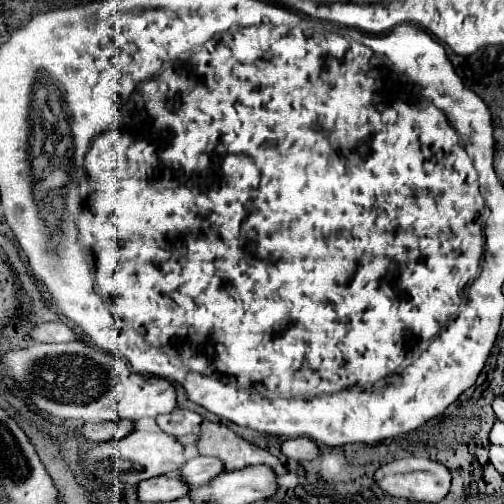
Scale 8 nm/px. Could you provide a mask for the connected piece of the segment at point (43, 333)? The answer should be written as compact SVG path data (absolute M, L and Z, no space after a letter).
M62 322L38 324L30 330L30 336L38 342L72 342L72 340L76 340L76 332Z

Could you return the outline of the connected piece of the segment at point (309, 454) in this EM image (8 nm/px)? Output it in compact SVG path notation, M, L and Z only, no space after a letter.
M294 438L294 440L286 440L282 442L282 448L280 448L288 458L294 458L298 462L304 462L304 460L314 460L320 452L318 452L318 446L316 442L308 440L308 438Z

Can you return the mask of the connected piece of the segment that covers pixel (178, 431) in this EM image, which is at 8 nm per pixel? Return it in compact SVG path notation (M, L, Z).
M176 408L170 414L158 416L158 424L162 430L174 434L174 436L186 436L194 434L202 426L202 416L188 408Z

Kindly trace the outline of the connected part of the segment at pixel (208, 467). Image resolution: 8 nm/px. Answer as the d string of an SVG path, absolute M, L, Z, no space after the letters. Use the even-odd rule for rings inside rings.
M194 456L182 466L180 474L190 486L200 486L202 482L210 482L210 478L222 474L222 462L218 462L218 458Z

